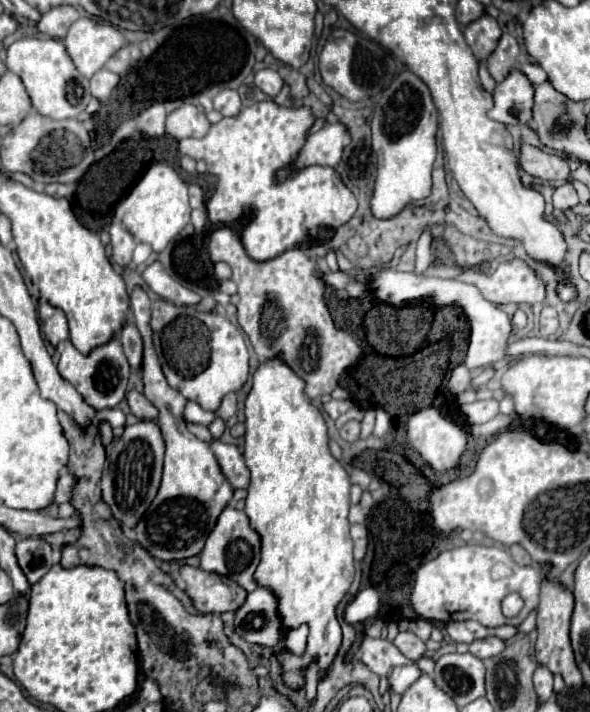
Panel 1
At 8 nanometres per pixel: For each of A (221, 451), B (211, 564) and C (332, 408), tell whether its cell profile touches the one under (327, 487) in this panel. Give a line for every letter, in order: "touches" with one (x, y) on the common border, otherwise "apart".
A: touches (247, 468)
B: touches (260, 545)
C: touches (323, 413)

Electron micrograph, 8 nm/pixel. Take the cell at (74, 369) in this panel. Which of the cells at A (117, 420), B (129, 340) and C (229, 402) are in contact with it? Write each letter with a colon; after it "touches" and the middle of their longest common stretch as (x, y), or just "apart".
A: touches (108, 408)
B: touches (124, 353)
C: apart

